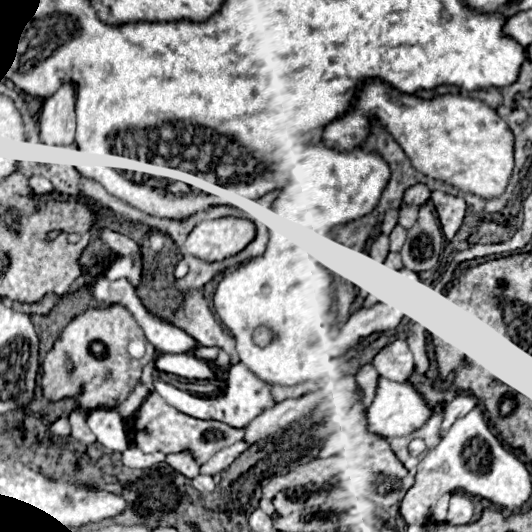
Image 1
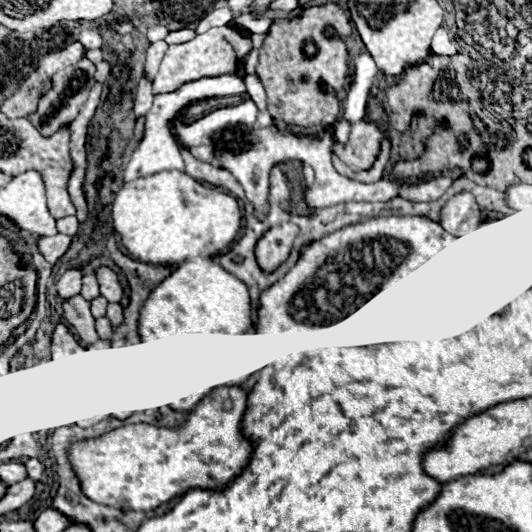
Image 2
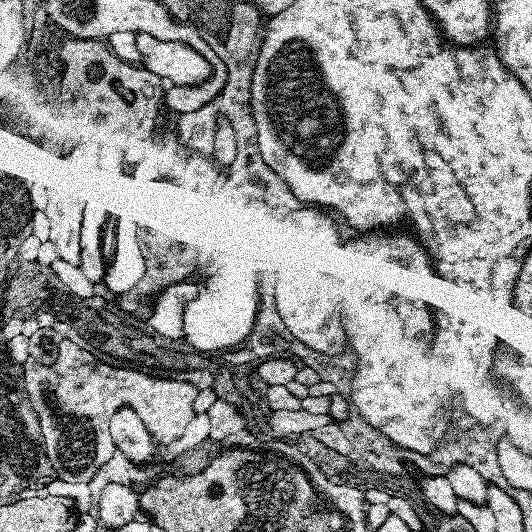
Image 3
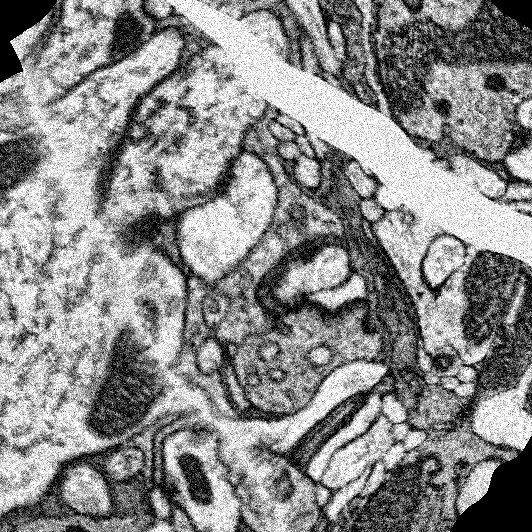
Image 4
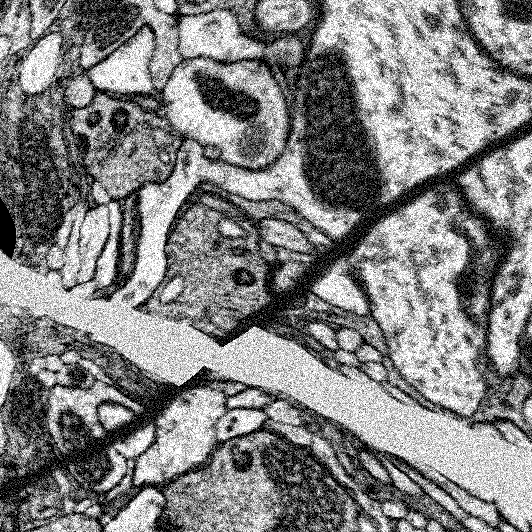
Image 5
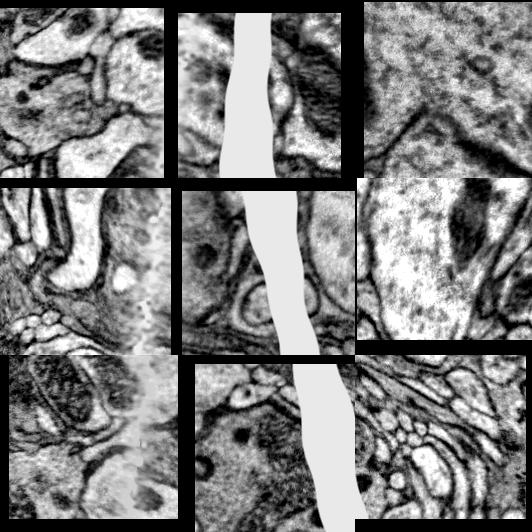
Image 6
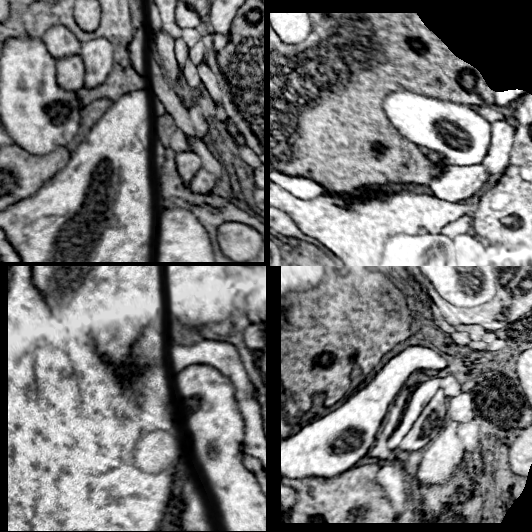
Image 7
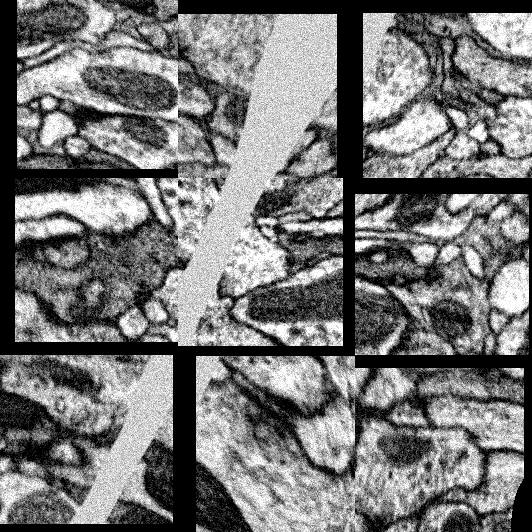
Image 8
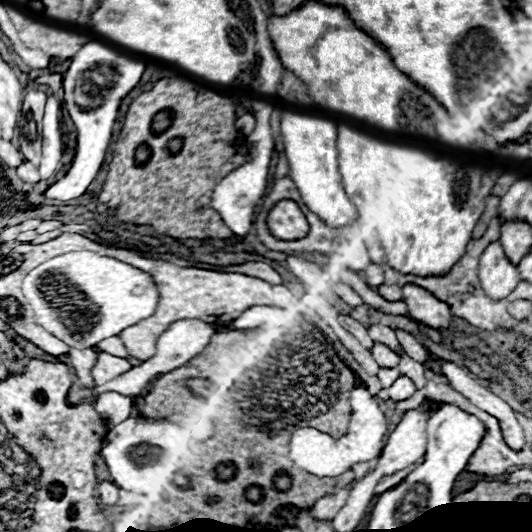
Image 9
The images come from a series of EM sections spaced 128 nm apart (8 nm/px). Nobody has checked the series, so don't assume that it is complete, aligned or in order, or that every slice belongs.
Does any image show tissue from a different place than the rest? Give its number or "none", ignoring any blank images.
8

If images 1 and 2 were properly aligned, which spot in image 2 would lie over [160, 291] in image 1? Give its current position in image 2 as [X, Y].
[290, 174]

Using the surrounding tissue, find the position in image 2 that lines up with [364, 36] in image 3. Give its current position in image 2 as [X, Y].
[456, 363]

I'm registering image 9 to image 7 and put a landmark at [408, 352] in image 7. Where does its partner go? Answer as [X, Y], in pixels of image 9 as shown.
[95, 190]

